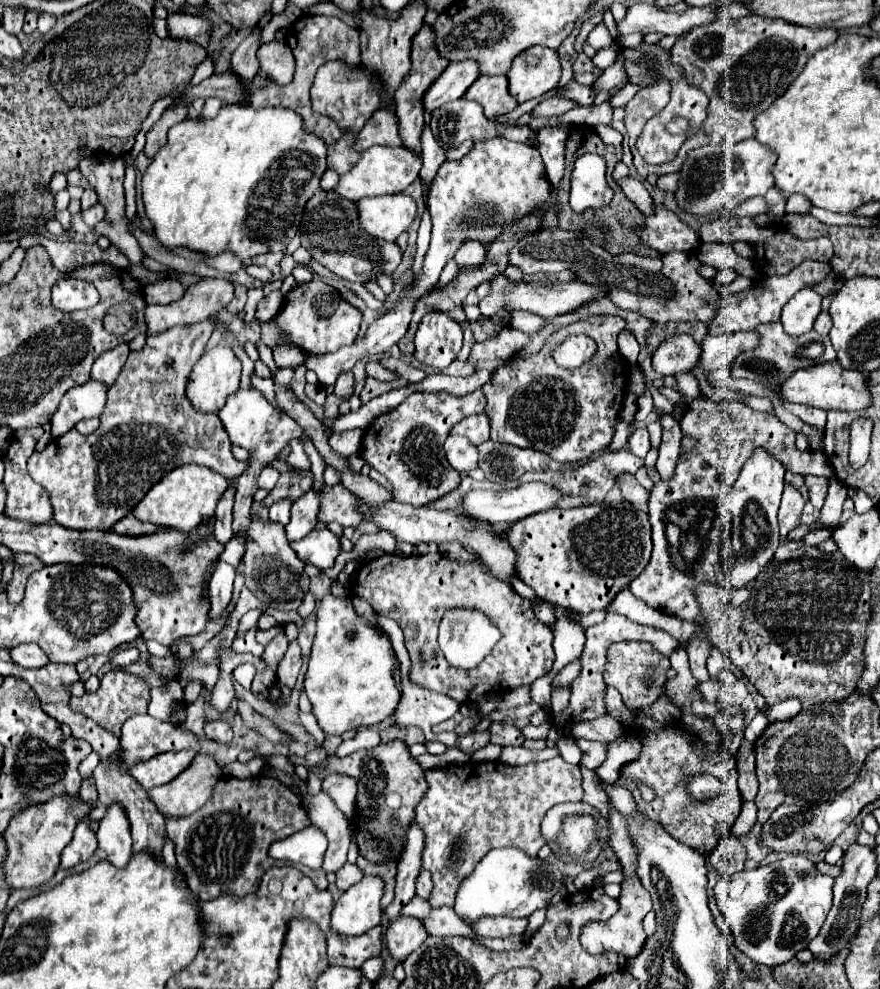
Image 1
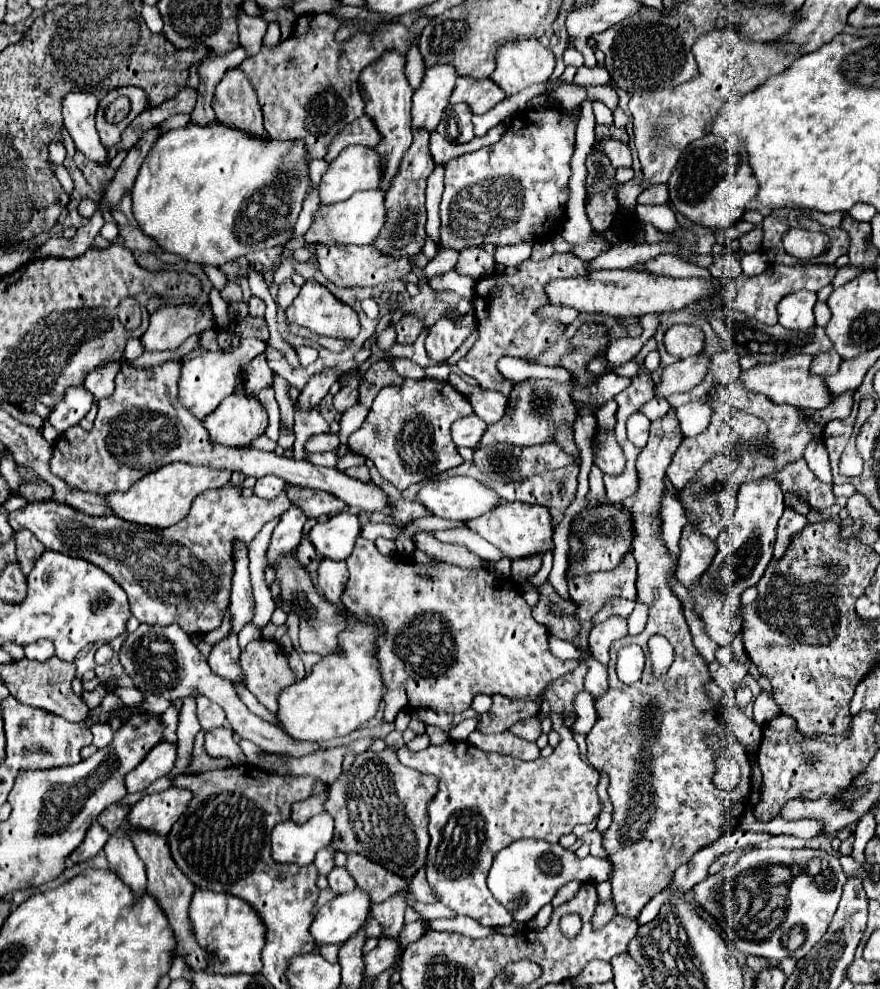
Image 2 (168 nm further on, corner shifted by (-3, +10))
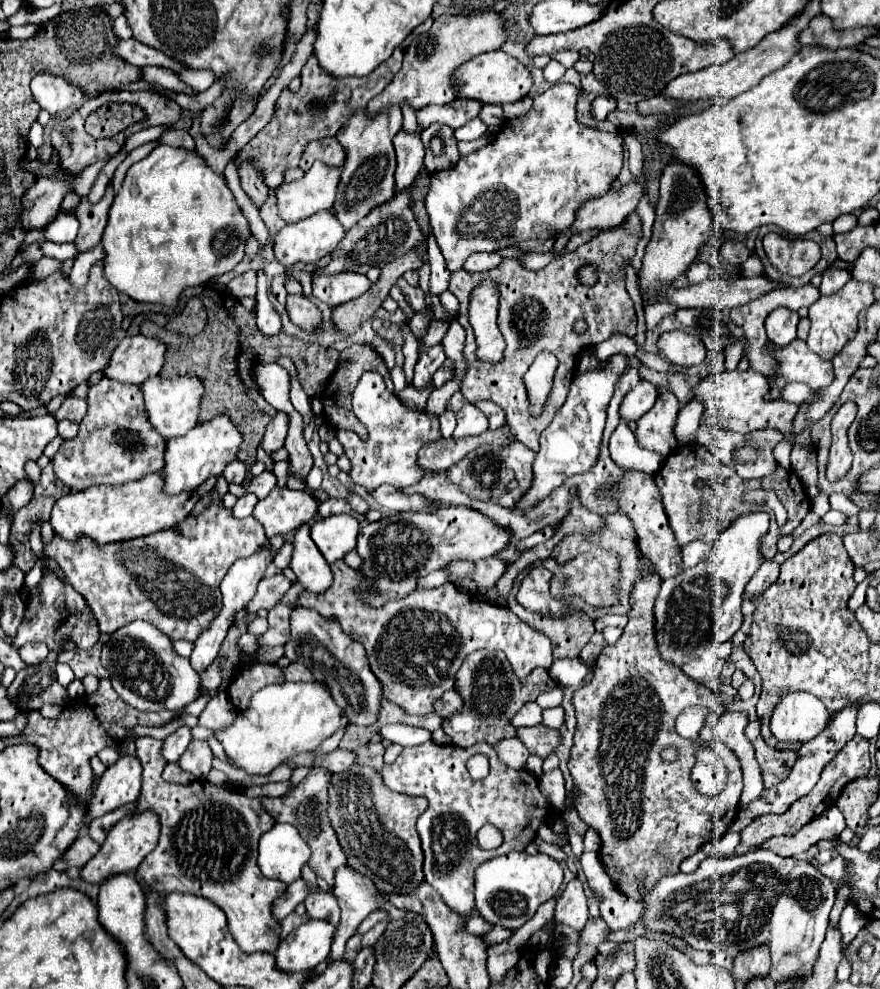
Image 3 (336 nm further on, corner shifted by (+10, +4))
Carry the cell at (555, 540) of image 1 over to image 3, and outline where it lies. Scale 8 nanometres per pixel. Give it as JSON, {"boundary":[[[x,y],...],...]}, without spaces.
{"boundary":[[[446,506],[446,508],[438,508],[434,512],[424,512],[424,514],[384,516],[378,522],[372,522],[372,524],[360,528],[356,550],[364,558],[362,572],[366,574],[366,578],[372,580],[372,590],[386,598],[402,598],[416,588],[418,576],[426,576],[432,570],[440,570],[450,560],[464,558],[470,562],[478,562],[482,558],[490,558],[496,552],[500,552],[500,548],[506,548],[510,542],[512,542],[512,532],[498,526],[496,522],[492,522],[480,510],[472,510],[468,506],[450,506],[450,508]]]}

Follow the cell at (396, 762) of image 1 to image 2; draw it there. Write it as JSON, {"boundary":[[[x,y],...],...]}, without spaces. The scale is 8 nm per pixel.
{"boundary":[[[389,748],[359,754],[351,768],[335,780],[325,802],[325,810],[335,820],[335,836],[329,846],[341,852],[363,854],[405,880],[415,876],[425,866],[429,846],[427,804],[437,790],[435,776],[403,766]]]}

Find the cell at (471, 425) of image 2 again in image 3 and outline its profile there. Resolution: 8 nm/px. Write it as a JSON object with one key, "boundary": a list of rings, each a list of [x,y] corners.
{"boundary":[[[466,402],[458,414],[456,414],[456,430],[452,434],[452,438],[468,438],[468,436],[478,436],[482,434],[484,430],[488,430],[488,422],[486,422],[486,416],[474,408],[470,402]]]}

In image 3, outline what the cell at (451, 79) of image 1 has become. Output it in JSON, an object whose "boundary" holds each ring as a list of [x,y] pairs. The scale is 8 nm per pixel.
{"boundary":[[[404,128],[394,136],[394,148],[396,148],[396,158],[398,158],[398,168],[396,168],[396,190],[404,190],[412,186],[418,170],[422,168],[424,160],[424,146],[420,138],[422,128],[414,132],[406,132]]]}

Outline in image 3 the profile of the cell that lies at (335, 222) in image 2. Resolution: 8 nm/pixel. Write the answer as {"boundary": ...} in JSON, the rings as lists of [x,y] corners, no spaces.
{"boundary":[[[322,210],[322,212],[318,212],[318,214],[310,216],[310,218],[304,218],[304,220],[298,220],[294,224],[284,226],[278,232],[278,236],[274,238],[272,248],[274,248],[276,258],[284,266],[292,266],[298,260],[302,260],[302,262],[318,262],[322,256],[332,254],[336,250],[336,246],[344,240],[344,236],[346,236],[346,230],[340,224],[340,220],[336,218],[336,214],[332,210]]]}

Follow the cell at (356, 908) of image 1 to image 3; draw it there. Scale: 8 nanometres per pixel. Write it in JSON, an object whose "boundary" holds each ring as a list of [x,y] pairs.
{"boundary":[[[306,920],[290,932],[276,950],[276,966],[284,972],[302,972],[320,966],[328,954],[336,926],[328,920]]]}

